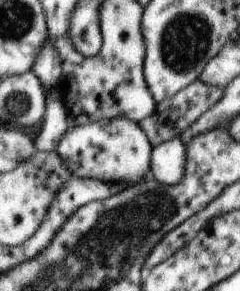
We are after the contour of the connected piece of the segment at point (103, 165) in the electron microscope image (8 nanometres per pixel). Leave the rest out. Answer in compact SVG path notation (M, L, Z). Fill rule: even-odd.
M122 117L69 126L56 150L72 175L107 183L125 183L126 187L144 180L151 170L152 151L153 146L141 126Z

